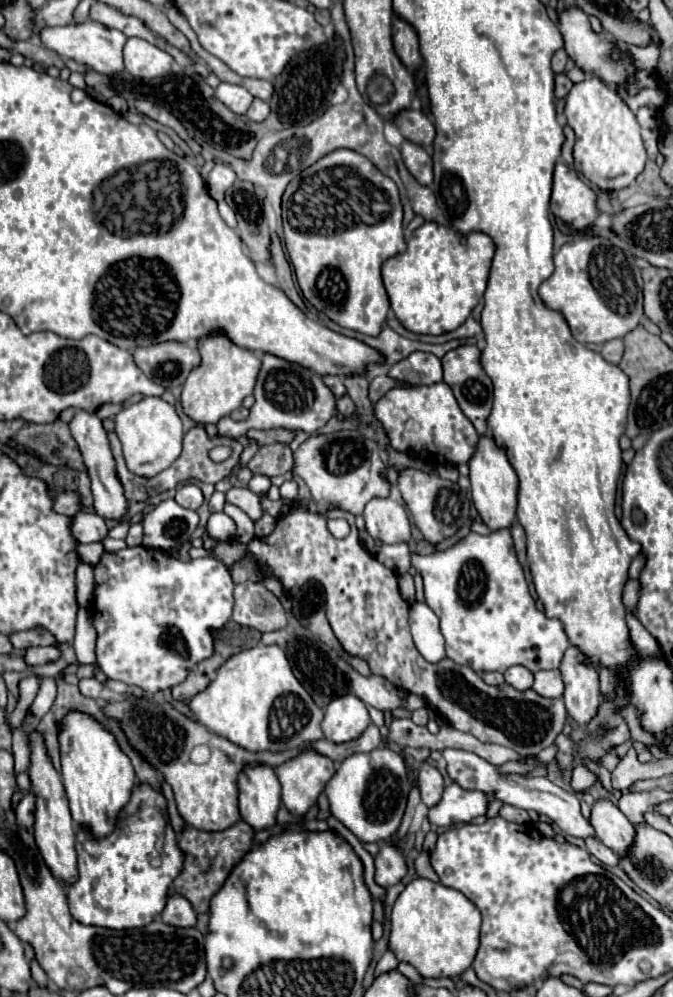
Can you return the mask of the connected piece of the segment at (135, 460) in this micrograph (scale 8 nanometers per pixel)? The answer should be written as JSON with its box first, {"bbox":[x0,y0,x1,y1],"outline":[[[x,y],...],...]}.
{"bbox":[114,397,182,477],"outline":[[[146,397],[120,411],[114,417],[116,435],[122,443],[122,453],[128,469],[138,477],[154,477],[170,467],[182,451],[182,421],[176,409],[160,397]]]}

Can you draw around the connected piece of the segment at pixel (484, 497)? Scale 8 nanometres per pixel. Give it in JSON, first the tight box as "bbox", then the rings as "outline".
{"bbox":[470,435,518,531],"outline":[[[490,435],[480,437],[476,453],[470,459],[470,491],[476,511],[482,517],[484,525],[490,527],[490,531],[498,531],[514,523],[518,503],[518,477],[508,459],[504,457],[504,451],[492,441]]]}

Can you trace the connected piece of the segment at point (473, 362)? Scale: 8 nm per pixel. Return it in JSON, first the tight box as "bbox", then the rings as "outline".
{"bbox":[442,345,492,435],"outline":[[[462,345],[458,349],[448,351],[442,357],[442,369],[444,369],[444,383],[450,385],[460,409],[472,421],[478,435],[486,435],[488,433],[486,419],[492,409],[492,381],[480,365],[480,349],[476,345]]]}

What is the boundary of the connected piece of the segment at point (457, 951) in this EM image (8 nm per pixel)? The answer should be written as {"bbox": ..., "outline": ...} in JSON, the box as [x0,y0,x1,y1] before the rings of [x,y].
{"bbox":[388,877,480,979],"outline":[[[416,877],[406,885],[406,889],[396,899],[390,913],[390,935],[388,949],[396,955],[398,961],[410,963],[422,977],[438,979],[438,977],[458,977],[462,975],[474,961],[478,951],[478,935],[480,935],[480,911],[472,901],[468,901],[460,891],[448,889],[440,883],[432,883],[428,879]]]}

